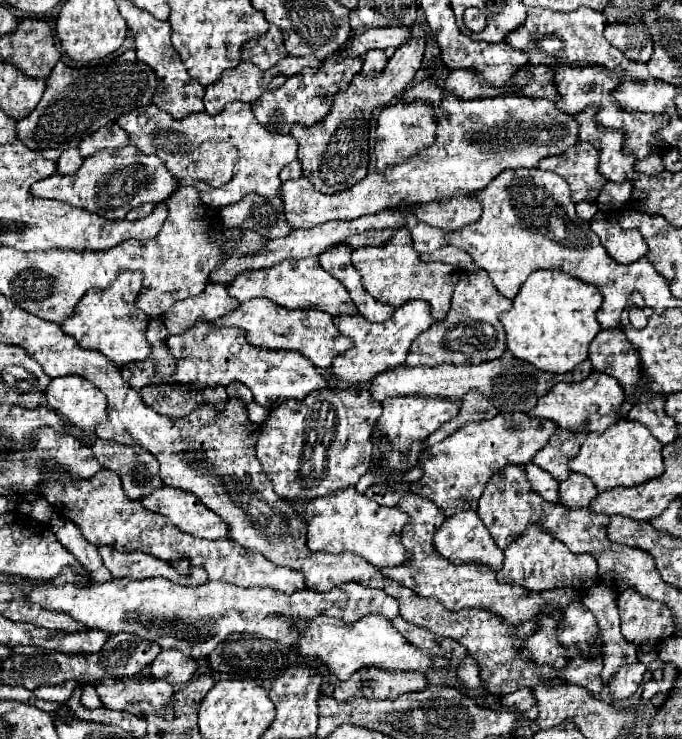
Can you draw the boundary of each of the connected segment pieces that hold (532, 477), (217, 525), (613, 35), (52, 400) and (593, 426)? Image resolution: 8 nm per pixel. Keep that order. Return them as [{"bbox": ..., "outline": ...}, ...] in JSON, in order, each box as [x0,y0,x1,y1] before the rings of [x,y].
[{"bbox":[525,463,559,503],"outline":[[[533,463],[525,465],[525,469],[527,469],[527,477],[533,491],[537,491],[545,501],[559,503],[559,481],[555,481],[547,471],[541,471]]]},{"bbox":[139,487,229,539],"outline":[[[161,487],[153,493],[139,499],[143,507],[153,513],[169,517],[181,531],[201,537],[201,539],[229,539],[227,527],[219,515],[211,513],[203,503],[193,495],[173,487]]]},{"bbox":[605,23,653,63],"outline":[[[619,23],[605,27],[605,39],[621,49],[629,59],[647,63],[653,55],[653,41],[643,23]]]},{"bbox":[45,375,107,431],"outline":[[[79,375],[57,377],[45,389],[49,409],[61,413],[75,427],[87,431],[95,429],[107,419],[105,395],[87,379]]]},{"bbox":[527,371,625,433],"outline":[[[593,371],[587,379],[583,379],[579,383],[555,383],[527,415],[539,417],[539,419],[551,419],[561,429],[567,429],[567,431],[581,431],[583,427],[589,427],[589,431],[603,433],[609,425],[619,421],[617,411],[619,411],[623,399],[625,399],[625,393],[617,379],[613,379],[605,373]]]}]

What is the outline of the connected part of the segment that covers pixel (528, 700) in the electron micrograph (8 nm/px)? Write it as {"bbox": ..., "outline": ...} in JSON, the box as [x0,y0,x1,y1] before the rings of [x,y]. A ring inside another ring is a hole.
{"bbox":[499,689,537,719],"outline":[[[519,689],[515,693],[509,693],[503,699],[499,699],[499,703],[503,707],[509,707],[511,711],[527,717],[527,719],[537,717],[537,703],[533,701],[533,691],[531,689]]]}

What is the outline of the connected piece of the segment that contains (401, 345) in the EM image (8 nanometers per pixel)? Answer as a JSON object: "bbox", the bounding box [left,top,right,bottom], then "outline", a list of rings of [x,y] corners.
{"bbox":[331,303,433,385],"outline":[[[405,303],[405,307],[399,307],[393,311],[393,315],[383,321],[383,323],[371,323],[367,321],[363,315],[355,313],[355,315],[337,315],[335,317],[335,327],[339,329],[341,335],[353,339],[353,347],[347,349],[345,353],[337,355],[337,359],[333,359],[331,365],[331,377],[337,381],[347,381],[351,385],[355,383],[363,383],[363,381],[371,381],[373,375],[393,369],[397,365],[405,363],[405,357],[409,353],[409,345],[411,341],[427,331],[433,323],[433,319],[429,319],[429,307],[425,307],[425,303]]]}

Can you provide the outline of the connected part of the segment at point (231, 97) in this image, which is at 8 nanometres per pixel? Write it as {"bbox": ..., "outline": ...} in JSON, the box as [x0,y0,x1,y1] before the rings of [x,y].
{"bbox":[203,57,309,115],"outline":[[[289,57],[289,59],[283,59],[281,63],[277,63],[277,67],[271,67],[269,71],[261,71],[257,65],[249,63],[249,61],[243,61],[239,67],[231,69],[231,71],[225,71],[221,75],[221,79],[217,79],[217,83],[211,83],[205,87],[205,97],[203,97],[203,103],[205,103],[205,111],[209,115],[217,115],[227,103],[231,101],[243,101],[243,103],[253,103],[255,99],[259,99],[265,91],[275,91],[277,87],[281,87],[281,83],[285,83],[285,79],[289,79],[291,75],[299,73],[303,67],[309,67],[309,63],[303,59],[303,57]]]}

